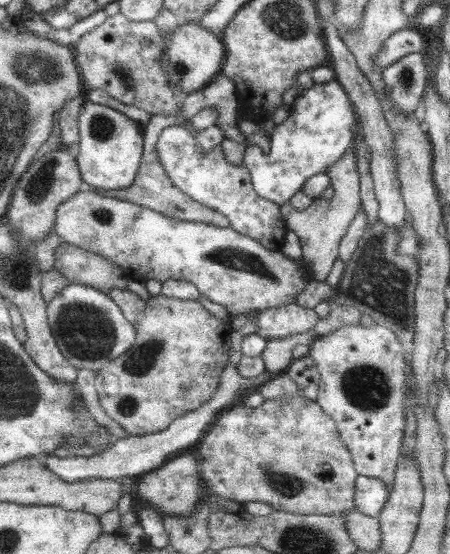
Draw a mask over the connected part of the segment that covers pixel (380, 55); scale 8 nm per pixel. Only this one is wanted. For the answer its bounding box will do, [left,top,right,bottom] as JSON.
[375,26,422,69]

